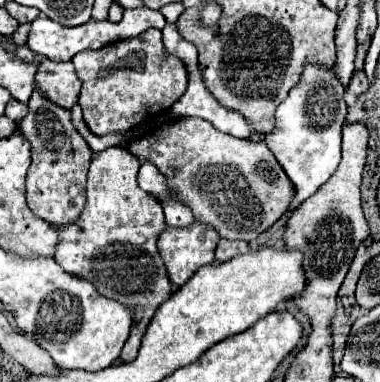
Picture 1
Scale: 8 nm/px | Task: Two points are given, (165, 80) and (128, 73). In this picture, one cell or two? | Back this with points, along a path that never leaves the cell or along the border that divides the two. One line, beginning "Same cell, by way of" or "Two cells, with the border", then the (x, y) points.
Same cell, by way of (152, 78)

